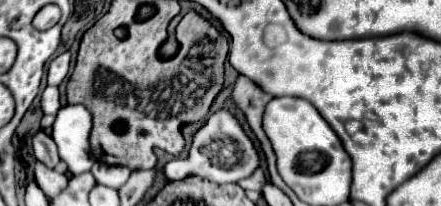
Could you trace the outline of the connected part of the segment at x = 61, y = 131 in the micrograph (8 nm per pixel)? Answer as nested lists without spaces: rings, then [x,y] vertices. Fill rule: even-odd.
[[[67,105],[67,107],[59,109],[51,137],[57,143],[59,157],[67,163],[67,167],[69,167],[69,171],[73,175],[85,173],[85,171],[89,171],[93,167],[91,145],[89,145],[89,133],[91,133],[91,129],[93,129],[93,115],[87,111],[87,107],[83,107],[83,105]]]

